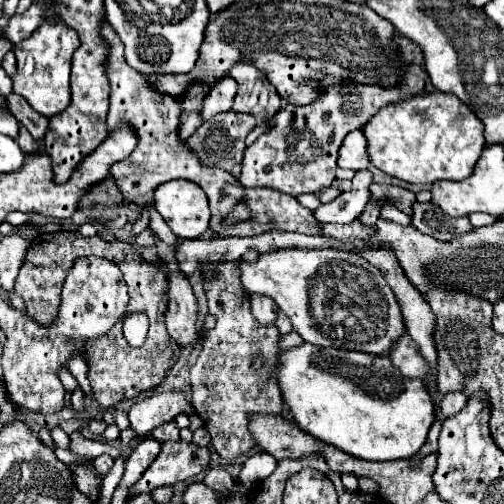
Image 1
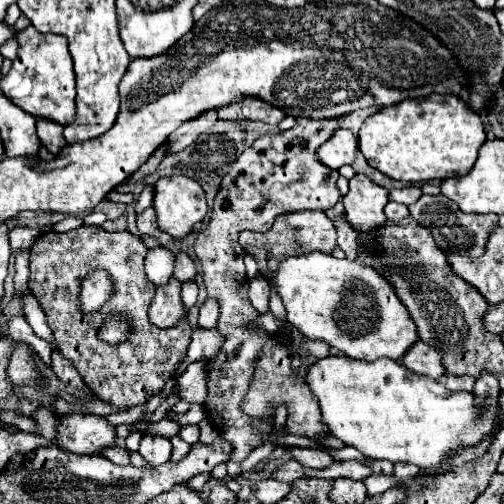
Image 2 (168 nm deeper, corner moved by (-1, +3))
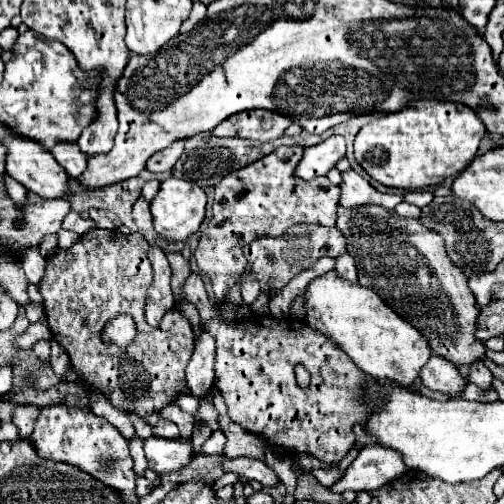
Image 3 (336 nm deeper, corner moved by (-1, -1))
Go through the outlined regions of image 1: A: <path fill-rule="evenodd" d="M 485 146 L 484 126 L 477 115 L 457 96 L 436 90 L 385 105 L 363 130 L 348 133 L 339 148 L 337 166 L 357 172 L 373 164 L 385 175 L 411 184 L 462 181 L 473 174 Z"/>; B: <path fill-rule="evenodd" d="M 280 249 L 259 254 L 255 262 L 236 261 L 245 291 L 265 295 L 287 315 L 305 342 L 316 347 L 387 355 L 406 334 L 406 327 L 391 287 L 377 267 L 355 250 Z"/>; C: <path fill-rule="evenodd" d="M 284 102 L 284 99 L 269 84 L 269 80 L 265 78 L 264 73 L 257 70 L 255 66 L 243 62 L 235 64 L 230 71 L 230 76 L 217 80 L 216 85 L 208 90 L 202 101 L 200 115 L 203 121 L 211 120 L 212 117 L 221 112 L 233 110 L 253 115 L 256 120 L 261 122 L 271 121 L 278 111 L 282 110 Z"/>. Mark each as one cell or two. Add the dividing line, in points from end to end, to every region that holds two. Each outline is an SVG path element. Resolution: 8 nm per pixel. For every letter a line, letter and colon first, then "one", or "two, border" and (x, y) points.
A: two, border (363, 130), (362, 133), (366, 139), (366, 153), (370, 163)
B: one
C: two, border (230, 75), (236, 83), (236, 92), (230, 107), (231, 109)

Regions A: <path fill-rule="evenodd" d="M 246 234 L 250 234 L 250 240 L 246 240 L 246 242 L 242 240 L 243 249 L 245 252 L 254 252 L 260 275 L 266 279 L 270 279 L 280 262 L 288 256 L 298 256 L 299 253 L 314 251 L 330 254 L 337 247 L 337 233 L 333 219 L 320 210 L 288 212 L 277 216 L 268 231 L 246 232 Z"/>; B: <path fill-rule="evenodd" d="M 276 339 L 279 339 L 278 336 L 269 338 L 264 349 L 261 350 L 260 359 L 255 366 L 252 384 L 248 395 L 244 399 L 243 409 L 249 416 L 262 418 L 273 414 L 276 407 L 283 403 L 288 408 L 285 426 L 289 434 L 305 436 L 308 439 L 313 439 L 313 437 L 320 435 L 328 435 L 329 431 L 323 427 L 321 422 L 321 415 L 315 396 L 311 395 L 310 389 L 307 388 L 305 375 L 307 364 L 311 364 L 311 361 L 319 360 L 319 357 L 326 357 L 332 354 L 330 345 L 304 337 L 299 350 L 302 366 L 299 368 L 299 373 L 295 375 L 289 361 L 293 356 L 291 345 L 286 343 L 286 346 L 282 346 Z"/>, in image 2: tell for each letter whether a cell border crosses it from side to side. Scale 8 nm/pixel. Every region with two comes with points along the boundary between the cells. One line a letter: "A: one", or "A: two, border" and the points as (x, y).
A: one
B: one

